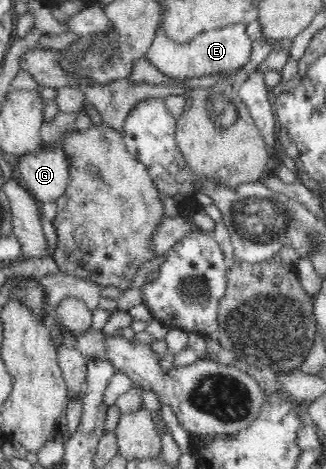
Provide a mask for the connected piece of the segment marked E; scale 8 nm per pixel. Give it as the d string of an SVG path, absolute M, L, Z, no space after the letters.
M233 22L233 24L227 24L221 28L203 32L187 44L179 44L175 40L165 37L161 33L161 29L158 29L145 58L169 78L181 78L181 80L219 72L233 72L247 64L249 56L251 56L252 40L247 34L247 27L246 22Z

